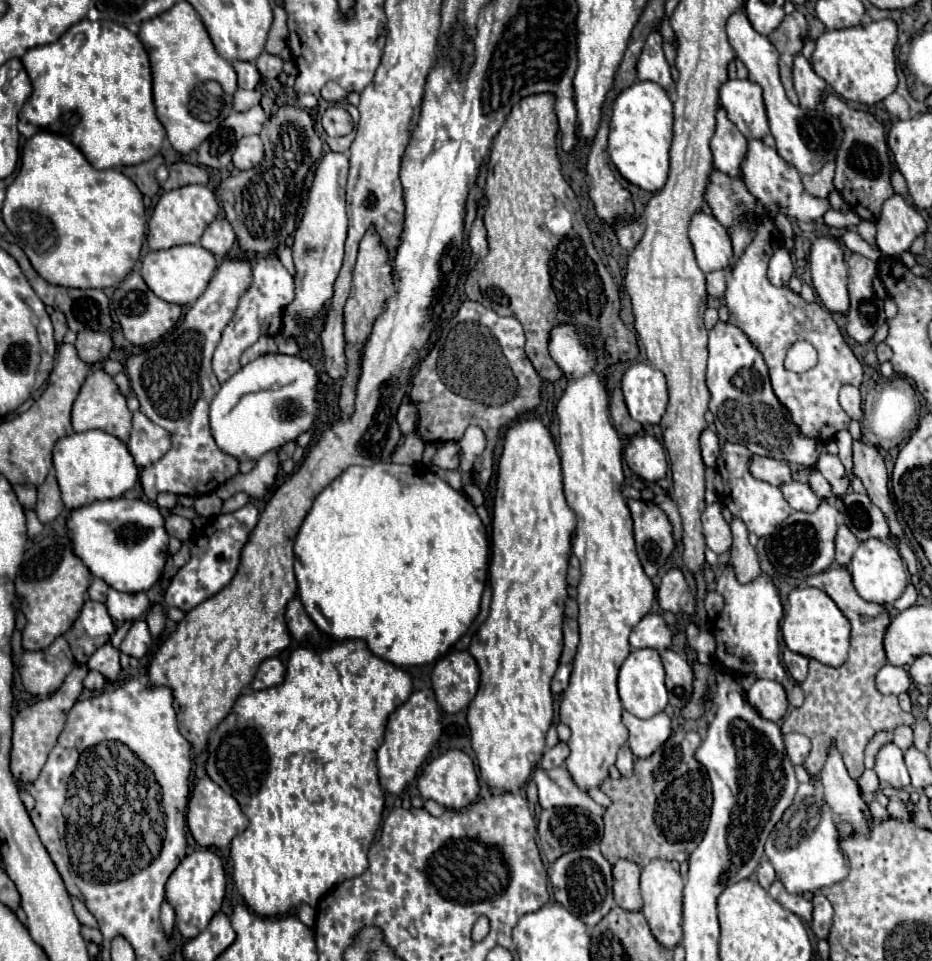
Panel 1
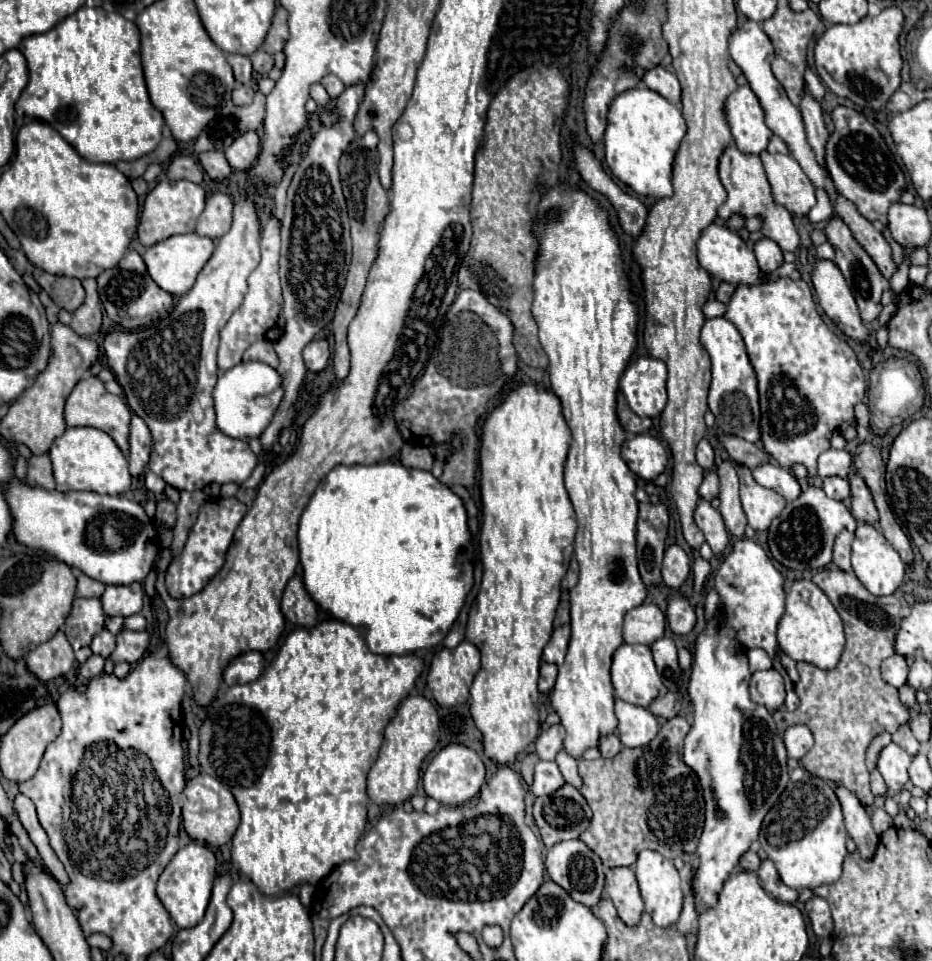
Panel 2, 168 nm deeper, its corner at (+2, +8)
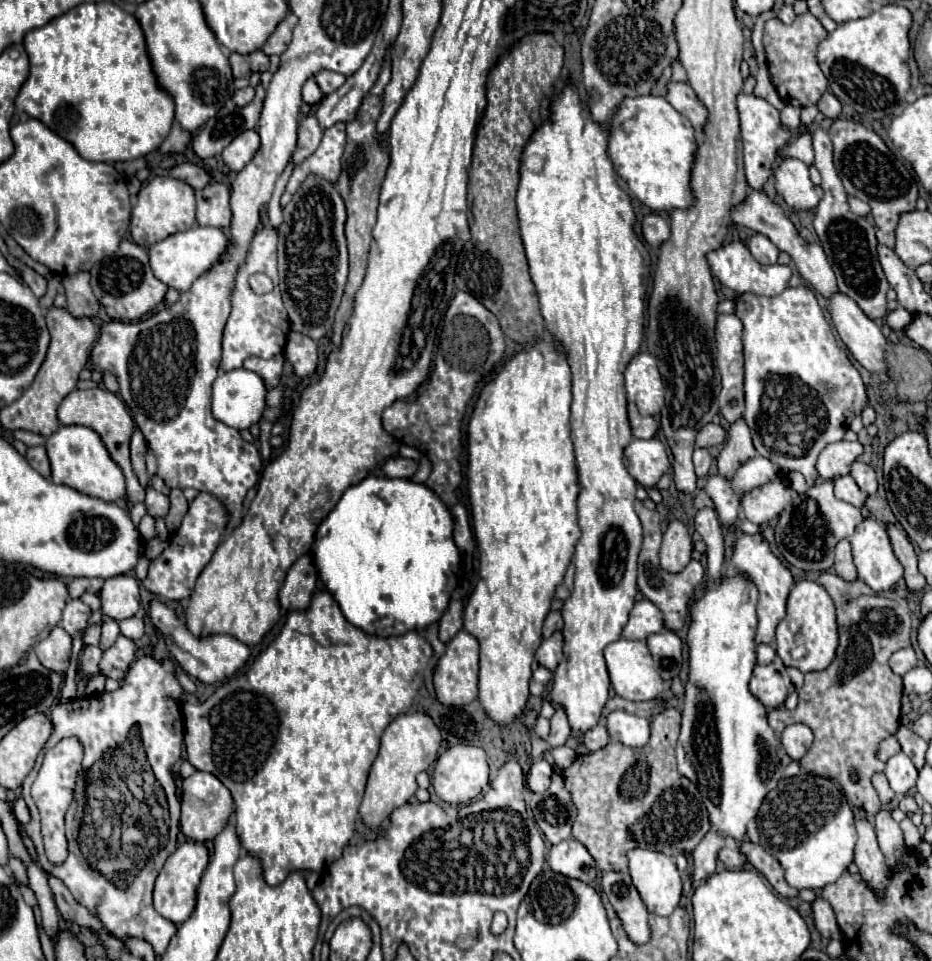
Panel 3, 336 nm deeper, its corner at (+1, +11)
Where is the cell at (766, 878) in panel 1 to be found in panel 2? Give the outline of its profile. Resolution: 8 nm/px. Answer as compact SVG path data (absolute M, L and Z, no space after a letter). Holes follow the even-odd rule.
M748 851L740 859L740 867L746 869L746 871L754 871L756 873L760 869L760 857L754 851Z

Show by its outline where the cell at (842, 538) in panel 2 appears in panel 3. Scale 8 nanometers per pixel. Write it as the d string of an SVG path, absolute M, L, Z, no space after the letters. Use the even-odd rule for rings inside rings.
M841 540L837 544L837 550L835 550L835 566L833 568L835 568L837 576L841 576L843 580L847 580L847 582L857 580L857 568L853 564L849 540Z

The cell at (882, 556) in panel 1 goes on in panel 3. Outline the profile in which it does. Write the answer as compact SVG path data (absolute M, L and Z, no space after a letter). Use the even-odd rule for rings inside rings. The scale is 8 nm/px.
M865 518L857 528L855 534L849 538L851 548L853 548L853 558L855 558L855 566L859 572L859 578L875 592L885 592L891 590L901 578L903 578L903 566L899 564L899 560L893 554L889 536L887 536L887 528L883 522L875 520L875 518Z

